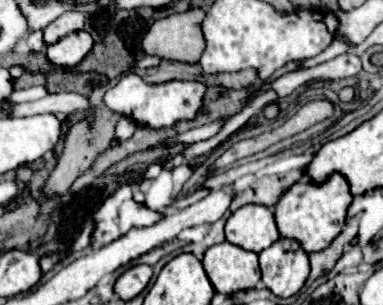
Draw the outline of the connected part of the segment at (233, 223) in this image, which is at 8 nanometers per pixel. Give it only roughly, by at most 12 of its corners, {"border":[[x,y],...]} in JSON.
{"border":[[246,204],[226,240],[262,252],[280,238],[268,206]]}

